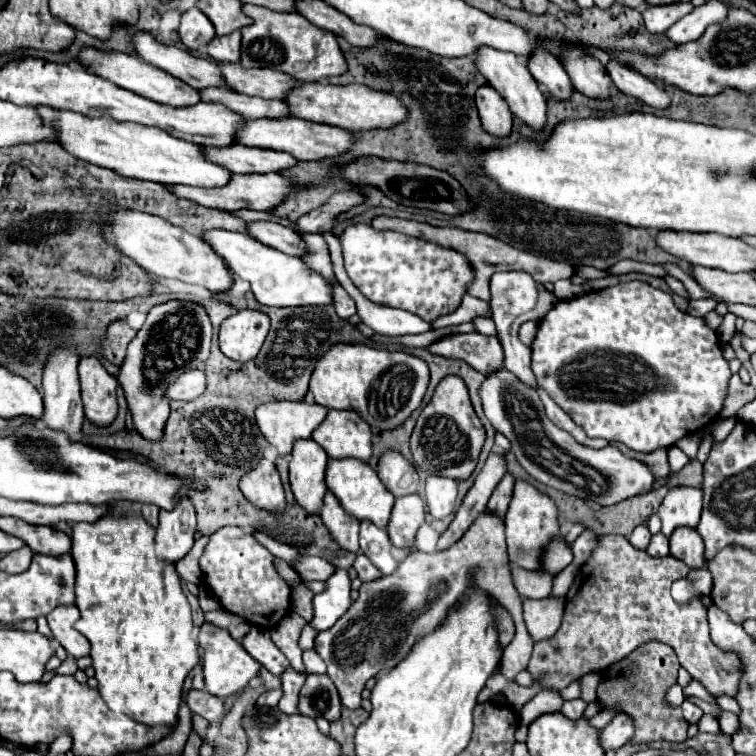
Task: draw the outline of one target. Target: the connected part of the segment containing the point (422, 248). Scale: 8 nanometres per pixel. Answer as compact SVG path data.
M368 224L348 226L340 236L340 242L346 272L368 300L404 308L426 322L454 312L474 276L466 256L460 252L398 232L378 232Z

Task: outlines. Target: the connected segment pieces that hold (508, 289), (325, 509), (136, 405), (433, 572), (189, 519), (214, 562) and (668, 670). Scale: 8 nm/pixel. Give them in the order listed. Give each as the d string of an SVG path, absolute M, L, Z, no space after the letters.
M498 272L492 276L490 282L490 292L492 292L492 302L490 308L494 312L494 322L498 328L498 336L500 336L500 344L504 348L506 360L504 360L504 368L508 372L514 372L514 376L518 376L518 380L522 380L524 384L530 384L530 388L536 388L536 378L530 370L530 348L524 346L518 340L518 328L532 320L532 322L540 322L542 316L546 316L546 312L558 302L554 294L550 294L542 284L538 284L534 278L530 278L526 272Z
M328 490L324 496L324 504L320 508L320 518L326 524L326 528L332 532L334 540L350 552L358 552L358 518L344 512L338 498Z
M166 302L150 310L144 326L138 330L136 338L128 344L128 354L118 374L118 382L124 390L132 422L136 432L152 442L162 438L162 428L168 420L170 404L164 390L186 370L194 370L210 354L212 324L204 308L194 302Z
M484 512L468 528L468 532L442 552L410 552L406 560L390 576L382 576L374 582L360 586L360 596L330 630L316 636L316 652L328 666L328 676L340 692L342 706L356 710L362 704L362 690L370 678L380 670L390 670L406 658L414 642L432 632L458 602L466 588L476 586L488 590L510 612L516 622L516 636L504 650L500 674L508 680L528 666L532 652L532 638L523 619L523 600L516 592L510 578L510 564L504 542L504 522Z
M184 498L174 510L160 512L160 524L156 530L156 556L162 562L176 564L190 552L194 544L194 534L196 512L190 498Z
M226 526L214 532L198 564L204 574L204 584L222 608L242 616L248 624L270 630L290 612L290 586L278 574L274 556L248 530Z
M662 642L642 644L636 652L634 662L618 662L604 670L596 670L600 674L600 684L596 690L596 702L600 710L618 710L628 714L634 720L634 738L632 744L650 744L656 740L666 742L684 742L688 722L682 716L680 708L668 708L664 704L666 690L676 684L680 664L674 650Z

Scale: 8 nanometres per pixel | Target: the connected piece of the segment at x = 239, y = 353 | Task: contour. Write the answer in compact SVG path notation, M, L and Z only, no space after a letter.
M240 310L220 326L220 350L236 362L252 360L270 330L270 318L258 310Z

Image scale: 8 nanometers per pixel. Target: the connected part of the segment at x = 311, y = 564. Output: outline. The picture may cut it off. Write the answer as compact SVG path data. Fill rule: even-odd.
M302 556L296 564L294 570L300 574L302 580L328 580L334 572L336 566L330 564L326 558L318 558L318 556Z

